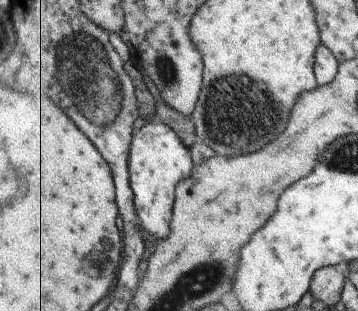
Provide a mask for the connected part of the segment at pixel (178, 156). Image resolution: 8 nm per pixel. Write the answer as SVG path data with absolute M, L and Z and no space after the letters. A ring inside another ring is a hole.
M156 119L146 122L135 133L129 158L131 187L138 223L154 241L170 236L178 184L192 176L195 167L190 150L170 124Z

